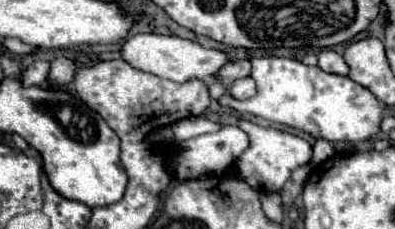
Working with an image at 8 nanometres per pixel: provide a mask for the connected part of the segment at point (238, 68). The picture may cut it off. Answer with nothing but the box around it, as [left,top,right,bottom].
[216,58,250,88]

